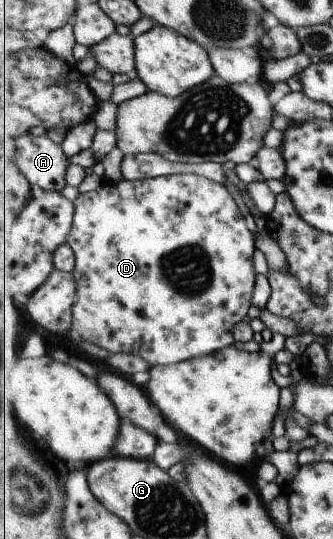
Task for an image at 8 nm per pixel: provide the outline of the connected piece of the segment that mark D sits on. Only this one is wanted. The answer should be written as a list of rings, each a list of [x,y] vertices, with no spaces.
[[[194,173],[158,176],[138,181],[123,179],[120,182],[104,181],[96,191],[79,194],[74,201],[73,227],[67,244],[74,249],[76,267],[73,271],[77,279],[78,299],[73,307],[72,332],[81,340],[103,347],[110,354],[132,354],[142,357],[151,366],[175,364],[206,355],[212,355],[235,341],[234,329],[248,315],[252,305],[252,293],[256,283],[254,269],[254,235],[238,203],[230,195],[224,184],[217,183]]]

